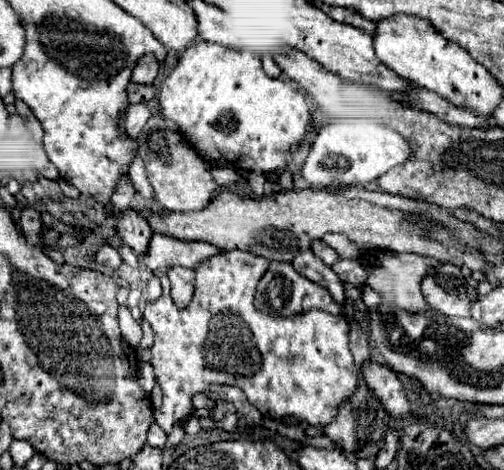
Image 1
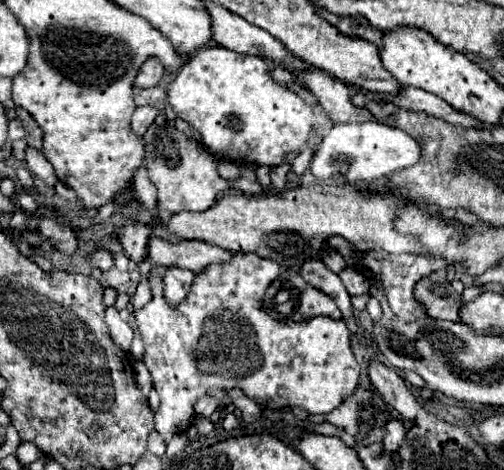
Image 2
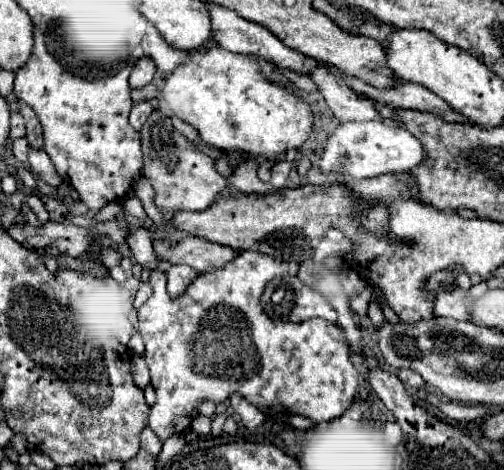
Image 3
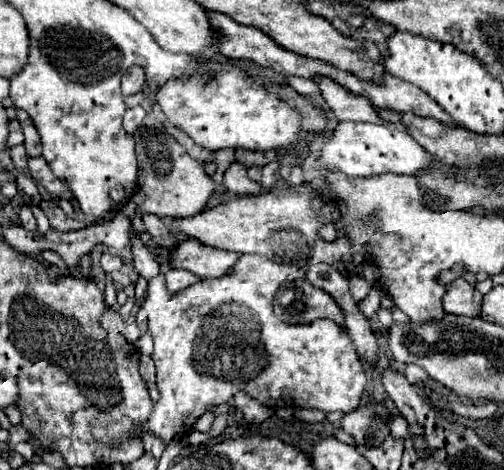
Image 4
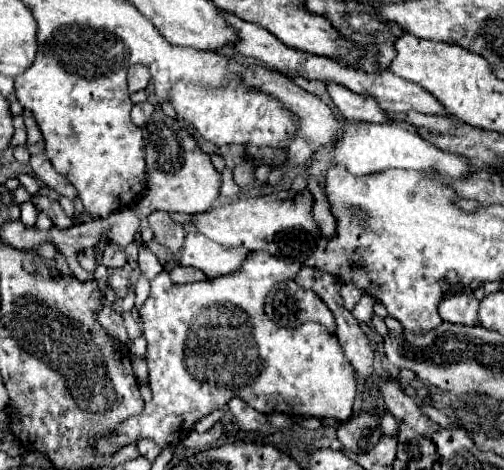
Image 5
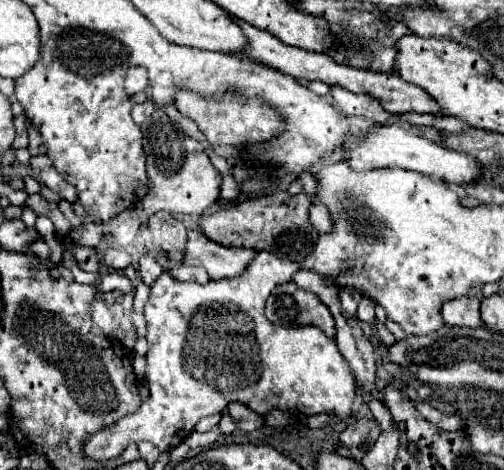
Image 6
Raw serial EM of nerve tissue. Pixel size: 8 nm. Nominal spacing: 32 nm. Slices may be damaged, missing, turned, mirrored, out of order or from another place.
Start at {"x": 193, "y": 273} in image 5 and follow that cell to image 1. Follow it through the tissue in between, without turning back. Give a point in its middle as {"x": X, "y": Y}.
{"x": 183, "y": 282}

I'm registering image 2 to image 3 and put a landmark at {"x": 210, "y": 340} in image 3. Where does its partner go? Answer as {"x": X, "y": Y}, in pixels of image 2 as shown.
{"x": 211, "y": 342}

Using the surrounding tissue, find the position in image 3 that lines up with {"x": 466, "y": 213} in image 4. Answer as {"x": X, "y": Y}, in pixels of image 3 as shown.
{"x": 457, "y": 213}

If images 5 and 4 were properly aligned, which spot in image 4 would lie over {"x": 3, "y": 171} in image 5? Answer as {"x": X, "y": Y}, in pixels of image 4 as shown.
{"x": 2, "y": 176}

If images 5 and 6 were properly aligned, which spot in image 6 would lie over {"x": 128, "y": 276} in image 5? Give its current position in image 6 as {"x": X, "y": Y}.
{"x": 128, "y": 276}

